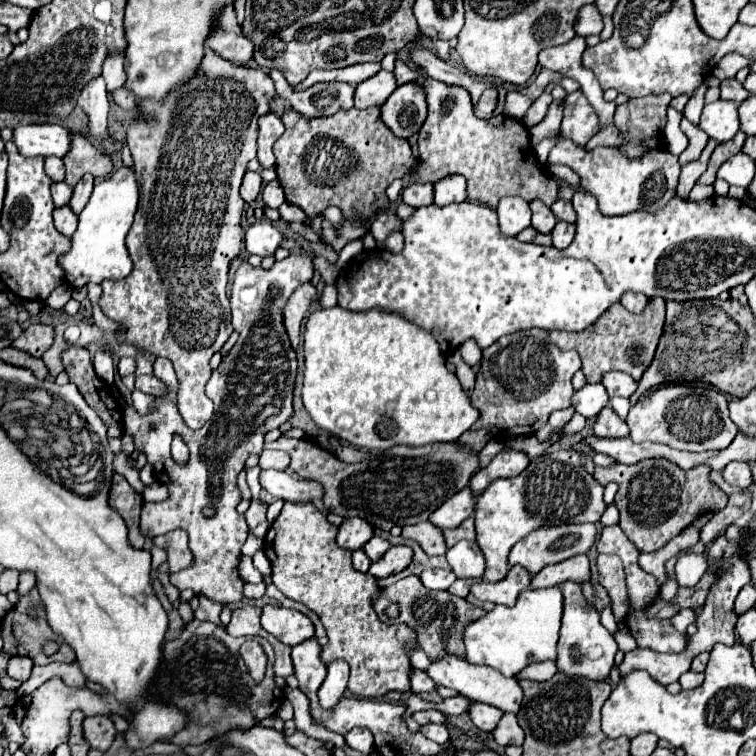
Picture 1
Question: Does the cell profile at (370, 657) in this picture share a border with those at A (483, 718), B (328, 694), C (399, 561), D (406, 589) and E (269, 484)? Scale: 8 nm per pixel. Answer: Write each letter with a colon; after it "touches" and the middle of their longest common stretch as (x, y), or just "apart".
A: apart
B: touches (346, 663)
C: touches (372, 575)
D: touches (375, 611)
E: touches (297, 501)

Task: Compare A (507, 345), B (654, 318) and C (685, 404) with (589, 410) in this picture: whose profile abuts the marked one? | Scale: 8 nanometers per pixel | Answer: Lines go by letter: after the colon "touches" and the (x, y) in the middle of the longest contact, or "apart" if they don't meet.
A: touches (571, 398)
B: touches (593, 383)
C: apart

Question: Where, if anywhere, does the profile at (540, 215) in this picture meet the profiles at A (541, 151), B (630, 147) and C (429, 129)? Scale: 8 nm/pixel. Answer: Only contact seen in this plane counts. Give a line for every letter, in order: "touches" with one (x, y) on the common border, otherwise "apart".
A: apart
B: apart
C: touches (540, 201)

